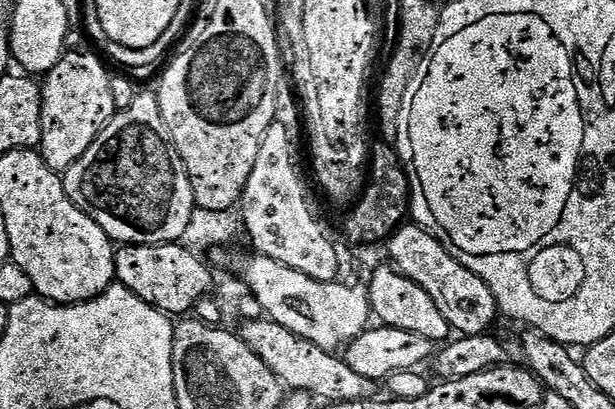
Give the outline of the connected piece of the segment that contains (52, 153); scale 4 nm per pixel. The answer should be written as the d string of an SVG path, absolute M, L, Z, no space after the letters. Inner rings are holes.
M65 51L42 80L40 89L40 156L57 174L62 174L94 142L101 128L117 112L112 93L112 76L92 52Z

